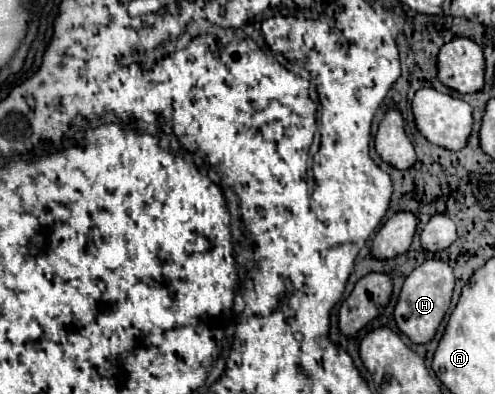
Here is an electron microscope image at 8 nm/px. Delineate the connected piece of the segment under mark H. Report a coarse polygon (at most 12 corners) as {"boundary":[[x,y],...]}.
{"boundary":[[426,260],[406,278],[398,328],[428,344],[450,308],[452,266]]}

